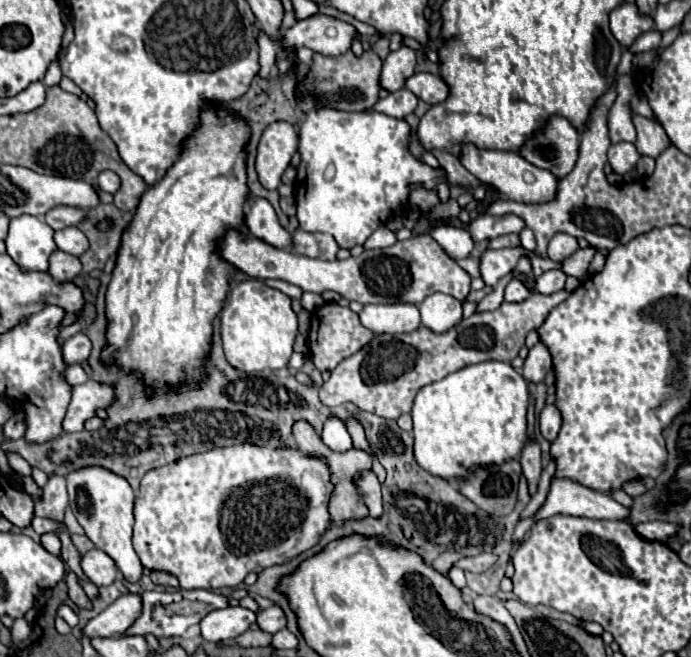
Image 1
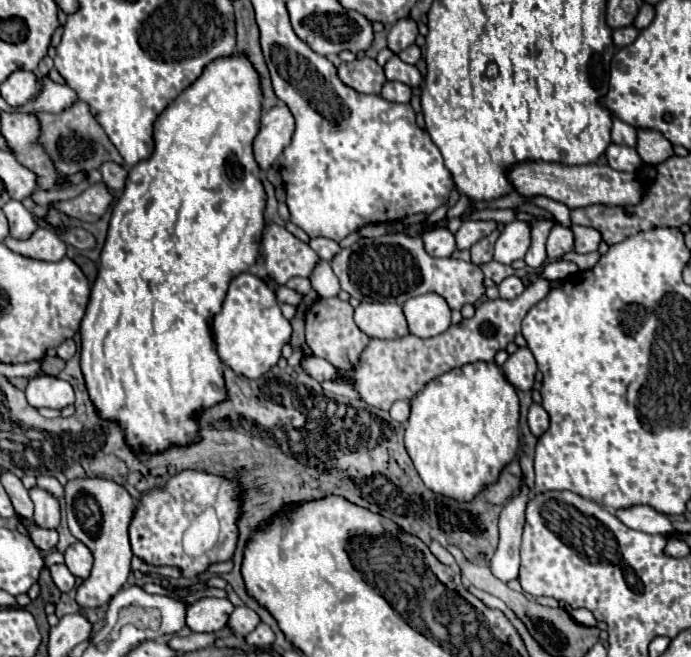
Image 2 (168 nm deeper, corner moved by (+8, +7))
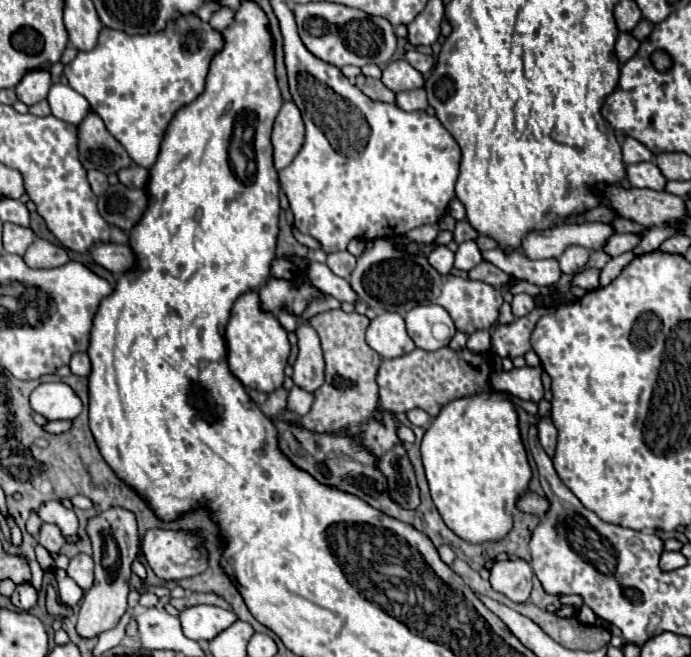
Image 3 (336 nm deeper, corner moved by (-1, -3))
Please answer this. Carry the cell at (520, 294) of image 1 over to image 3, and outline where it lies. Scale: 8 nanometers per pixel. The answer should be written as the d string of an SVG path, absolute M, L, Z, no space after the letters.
M521 293L521 295L515 295L515 297L513 297L511 307L513 307L513 315L515 315L515 317L523 317L523 315L527 315L529 311L535 309L535 301L533 301L533 297Z

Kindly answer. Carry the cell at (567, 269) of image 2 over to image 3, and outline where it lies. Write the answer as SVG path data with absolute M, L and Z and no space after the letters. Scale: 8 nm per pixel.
M583 269L581 273L575 275L573 279L573 285L579 285L583 289L597 289L599 287L599 269Z

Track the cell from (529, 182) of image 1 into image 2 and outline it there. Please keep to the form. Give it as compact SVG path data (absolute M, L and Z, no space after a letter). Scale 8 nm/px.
M524 161L516 163L506 173L514 191L522 197L550 197L554 201L564 203L568 209L588 207L594 203L602 205L636 205L640 203L642 185L636 175L616 171L610 165L588 163L588 165L562 165L562 163L546 163L546 161Z

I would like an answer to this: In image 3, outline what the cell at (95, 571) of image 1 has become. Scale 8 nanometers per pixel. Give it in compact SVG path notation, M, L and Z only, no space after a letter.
M79 553L71 559L67 567L67 575L83 589L87 591L93 585L93 559L85 553Z

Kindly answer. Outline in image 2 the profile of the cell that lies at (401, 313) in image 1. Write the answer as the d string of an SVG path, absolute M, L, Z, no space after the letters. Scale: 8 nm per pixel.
M360 303L354 321L368 337L396 339L408 335L408 323L398 303Z

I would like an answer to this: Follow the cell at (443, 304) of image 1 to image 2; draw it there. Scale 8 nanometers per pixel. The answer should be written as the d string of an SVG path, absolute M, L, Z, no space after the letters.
M438 293L412 297L404 303L404 315L410 333L416 337L434 337L450 327L450 307Z

